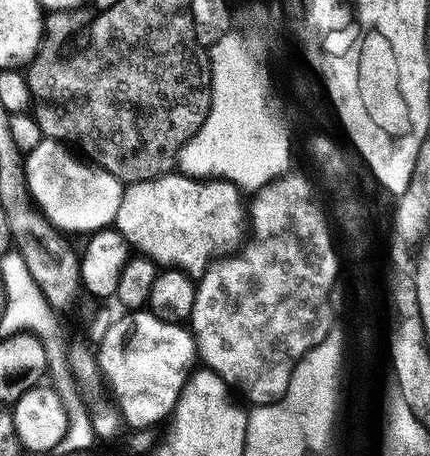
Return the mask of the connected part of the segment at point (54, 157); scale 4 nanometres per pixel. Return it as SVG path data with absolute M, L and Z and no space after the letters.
M40 139L36 147L28 150L24 164L30 195L55 230L89 235L107 228L113 222L122 202L124 185L121 181L115 181L108 171L87 163L81 156L71 152L63 142L49 139Z

